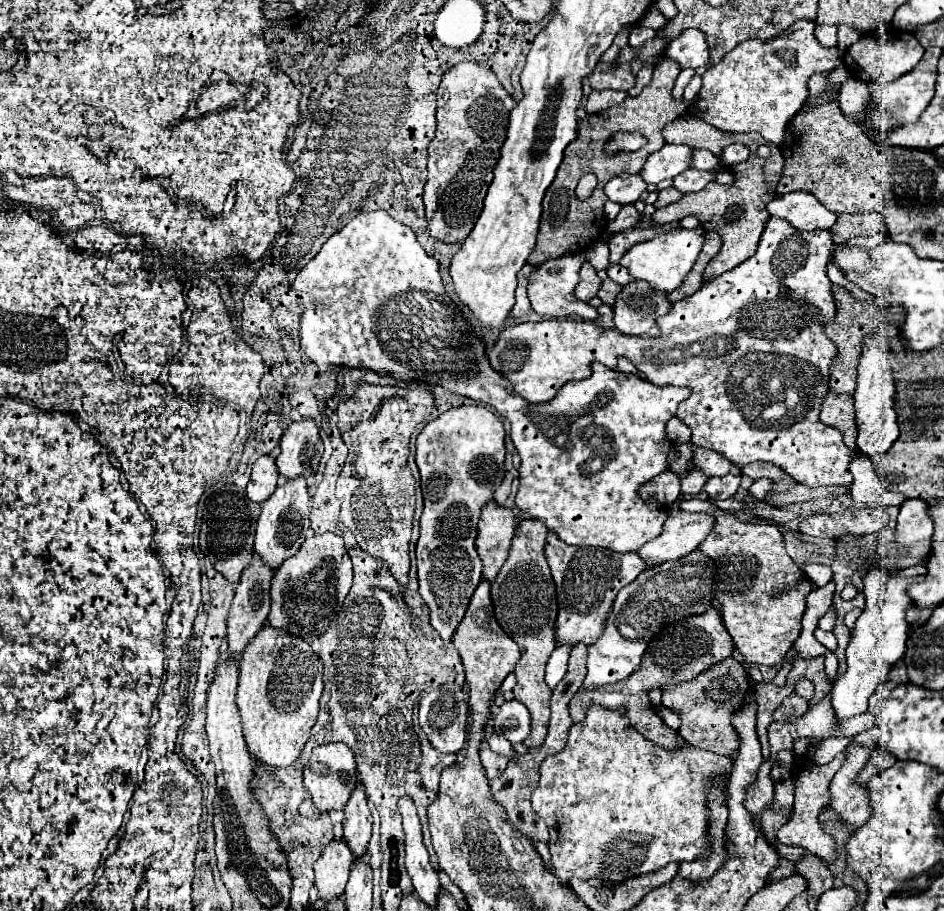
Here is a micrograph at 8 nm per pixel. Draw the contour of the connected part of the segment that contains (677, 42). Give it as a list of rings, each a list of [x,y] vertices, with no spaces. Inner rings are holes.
[[[686,29],[668,45],[664,57],[672,57],[680,65],[680,69],[696,71],[698,67],[704,67],[710,59],[704,33],[698,29]]]

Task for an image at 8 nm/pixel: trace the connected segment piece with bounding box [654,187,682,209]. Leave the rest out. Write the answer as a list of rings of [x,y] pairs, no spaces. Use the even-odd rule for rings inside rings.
[[[668,187],[668,189],[662,189],[662,191],[660,191],[658,201],[654,203],[654,207],[656,207],[656,209],[660,209],[660,207],[666,207],[666,205],[670,205],[670,203],[678,201],[678,199],[682,199],[682,193],[680,193],[680,191],[676,191],[674,187]]]

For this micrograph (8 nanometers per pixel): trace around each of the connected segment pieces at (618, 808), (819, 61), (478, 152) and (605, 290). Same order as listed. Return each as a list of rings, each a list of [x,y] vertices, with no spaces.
[[[600,705],[590,707],[584,723],[574,723],[570,727],[564,751],[542,761],[540,785],[532,795],[532,807],[546,821],[550,831],[548,847],[552,853],[552,865],[556,875],[564,881],[568,881],[570,877],[602,877],[620,883],[628,877],[650,873],[664,867],[670,861],[676,861],[680,863],[678,877],[694,883],[712,879],[726,861],[726,847],[722,847],[722,839],[728,819],[728,807],[724,805],[722,789],[714,789],[710,791],[710,795],[708,789],[712,785],[726,787],[730,769],[730,757],[722,757],[696,747],[684,747],[682,751],[662,751],[654,743],[648,743],[640,733],[630,729],[630,723],[624,715],[608,711]]]
[[[798,19],[782,35],[768,40],[749,39],[734,47],[724,59],[702,75],[702,91],[694,103],[694,115],[720,131],[756,131],[766,141],[782,143],[786,123],[806,103],[806,81],[814,71],[836,69],[840,51],[824,49],[814,37],[814,21]]]
[[[458,63],[444,73],[438,89],[438,127],[428,147],[428,181],[424,187],[424,205],[430,235],[444,243],[462,243],[478,221],[486,191],[492,183],[492,171],[500,159],[500,147],[506,137],[510,111],[516,107],[512,95],[494,79],[494,73],[476,63]]]
[[[606,279],[604,283],[602,283],[602,287],[600,287],[600,291],[598,291],[598,297],[602,299],[602,303],[604,305],[614,305],[614,301],[616,301],[616,295],[622,291],[622,287],[618,285],[618,283],[614,283],[612,279]]]

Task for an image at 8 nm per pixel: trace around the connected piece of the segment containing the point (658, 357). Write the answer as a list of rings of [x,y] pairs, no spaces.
[[[770,217],[770,221],[766,223],[766,229],[762,233],[762,239],[760,239],[760,245],[758,245],[758,251],[746,259],[744,263],[740,263],[738,267],[734,267],[732,271],[724,273],[724,275],[718,275],[714,277],[712,281],[706,281],[694,295],[682,299],[682,301],[676,301],[672,305],[672,311],[668,315],[664,315],[662,319],[658,319],[658,325],[660,325],[660,335],[654,337],[654,339],[644,339],[644,337],[628,337],[628,335],[622,335],[622,333],[616,333],[614,329],[606,329],[606,331],[600,331],[594,323],[590,321],[584,321],[584,323],[574,323],[570,319],[546,319],[546,321],[540,321],[540,323],[518,323],[514,327],[506,327],[502,329],[496,345],[492,347],[492,351],[488,353],[490,357],[490,365],[494,365],[494,371],[502,373],[502,377],[510,383],[510,391],[512,395],[518,395],[530,403],[544,403],[544,401],[550,401],[554,399],[556,391],[568,383],[568,381],[578,381],[578,379],[586,379],[590,377],[590,363],[598,361],[598,363],[604,363],[608,369],[616,369],[616,357],[618,355],[624,355],[628,357],[636,369],[646,375],[648,381],[652,381],[654,385],[680,385],[680,387],[690,387],[694,391],[694,395],[690,395],[686,401],[682,401],[678,405],[678,411],[676,411],[676,417],[682,419],[690,431],[692,431],[692,443],[694,445],[700,445],[700,447],[708,447],[708,449],[714,449],[714,451],[720,451],[724,453],[732,463],[736,465],[748,465],[748,463],[754,463],[754,461],[770,461],[770,463],[776,463],[780,465],[786,473],[790,473],[796,481],[808,485],[808,487],[820,487],[820,485],[850,485],[852,483],[852,475],[848,473],[848,467],[850,463],[860,457],[862,453],[856,449],[856,447],[846,447],[844,439],[842,439],[842,433],[834,427],[824,427],[824,423],[820,421],[820,407],[822,407],[822,401],[824,397],[828,395],[828,381],[830,381],[830,363],[834,361],[836,357],[836,347],[834,347],[834,341],[824,333],[824,325],[830,323],[830,319],[834,319],[834,297],[830,295],[830,287],[832,287],[832,281],[828,279],[827,268],[828,261],[830,261],[830,253],[834,249],[833,237],[830,230],[813,230],[808,233],[802,233],[802,231],[794,231],[794,227],[790,227],[784,219],[776,219],[776,217]]]

